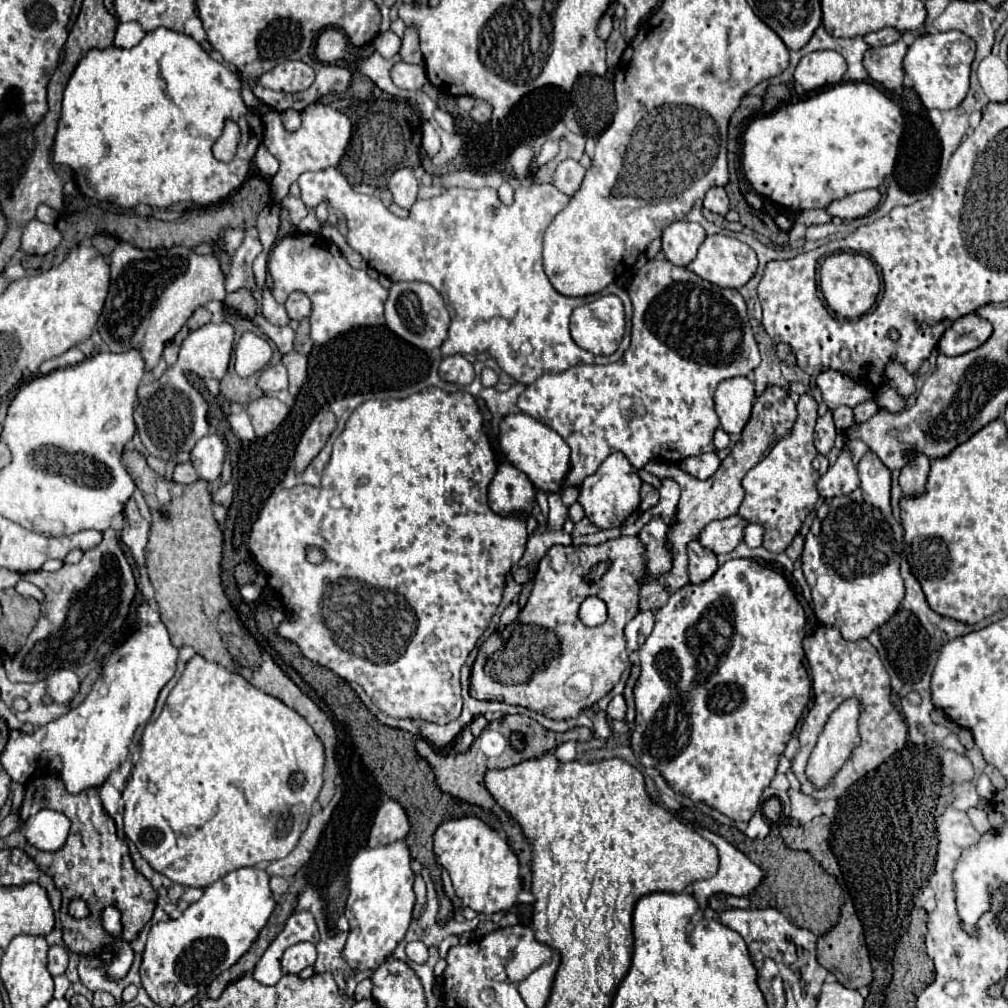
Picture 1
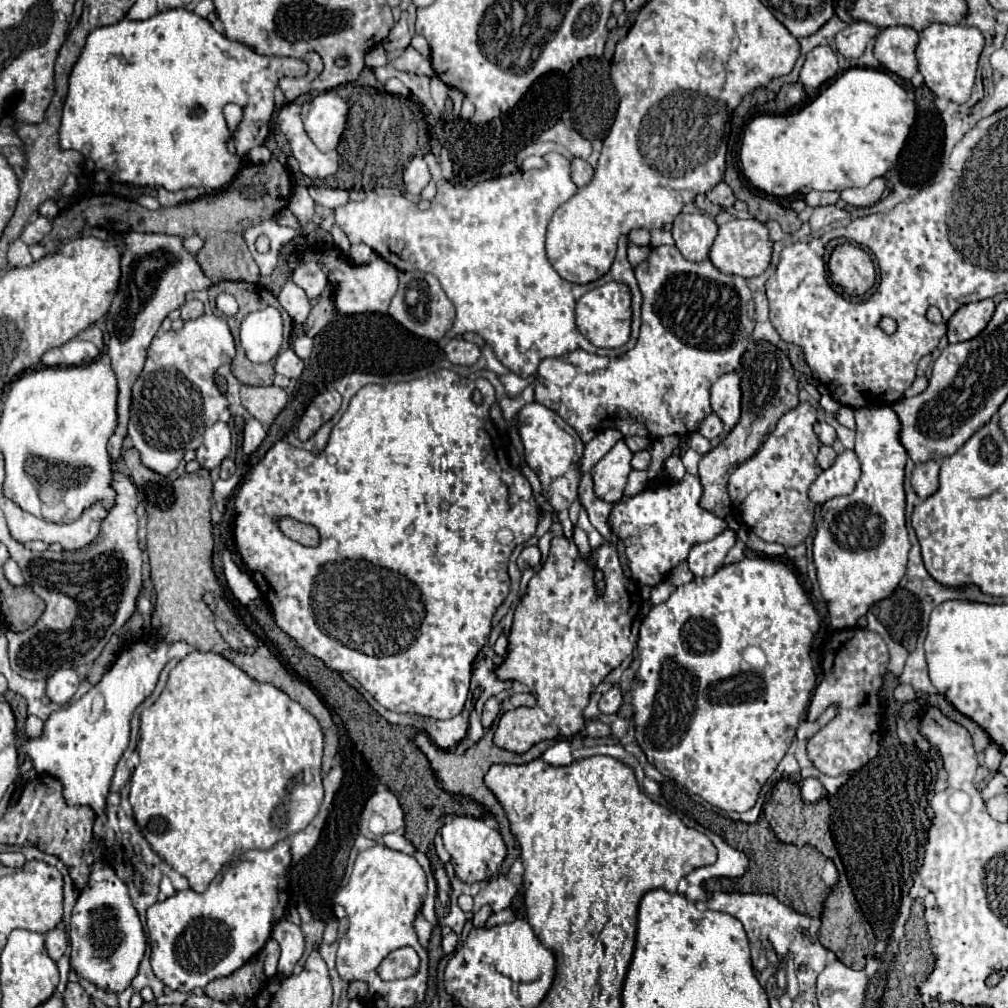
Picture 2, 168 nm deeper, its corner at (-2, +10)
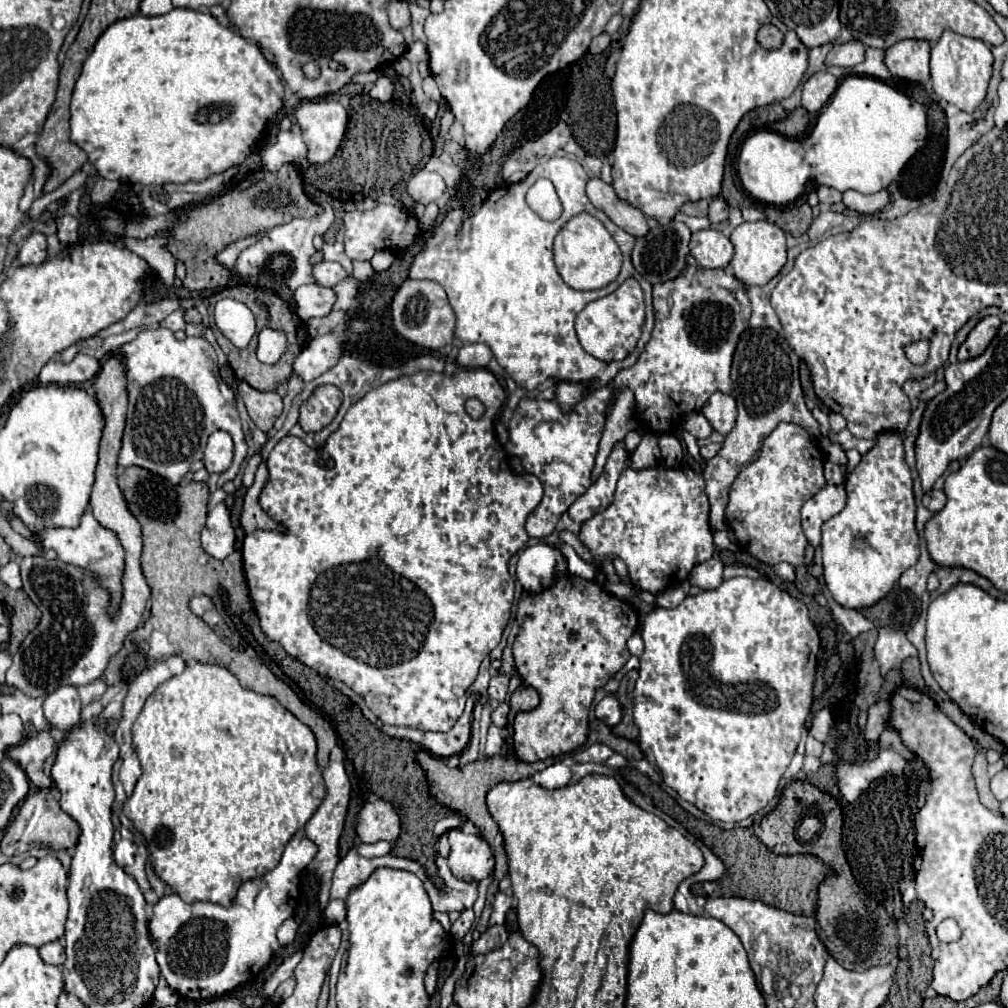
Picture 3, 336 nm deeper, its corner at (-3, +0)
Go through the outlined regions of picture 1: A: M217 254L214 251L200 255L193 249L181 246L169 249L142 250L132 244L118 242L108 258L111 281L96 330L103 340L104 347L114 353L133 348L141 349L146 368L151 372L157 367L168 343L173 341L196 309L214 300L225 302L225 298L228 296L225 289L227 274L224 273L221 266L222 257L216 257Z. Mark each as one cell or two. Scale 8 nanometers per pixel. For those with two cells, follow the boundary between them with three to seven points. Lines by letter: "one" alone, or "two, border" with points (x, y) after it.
A: one

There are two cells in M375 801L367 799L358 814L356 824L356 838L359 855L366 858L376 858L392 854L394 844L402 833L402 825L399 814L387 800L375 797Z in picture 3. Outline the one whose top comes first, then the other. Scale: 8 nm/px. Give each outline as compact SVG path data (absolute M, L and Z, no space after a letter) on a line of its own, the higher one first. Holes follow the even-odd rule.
M367 799L358 814L356 838L358 843L372 844L387 841L395 844L402 833L399 814L387 800Z
M379 841L372 844L357 843L357 846L359 855L366 858L376 858L392 854L394 848L394 844L387 841Z

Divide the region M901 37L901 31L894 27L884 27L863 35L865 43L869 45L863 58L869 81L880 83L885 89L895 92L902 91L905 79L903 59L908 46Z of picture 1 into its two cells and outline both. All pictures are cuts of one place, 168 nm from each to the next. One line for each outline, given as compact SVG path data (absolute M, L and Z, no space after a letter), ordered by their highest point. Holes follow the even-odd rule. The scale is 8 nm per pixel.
M884 27L884 29L880 29L880 31L874 31L868 33L868 35L863 35L865 43L868 43L869 47L891 45L891 43L896 43L896 41L900 40L901 37L901 31L894 27Z
M903 39L883 47L869 47L863 58L863 67L870 82L880 83L889 91L900 92L903 88L905 73L903 59L908 46Z

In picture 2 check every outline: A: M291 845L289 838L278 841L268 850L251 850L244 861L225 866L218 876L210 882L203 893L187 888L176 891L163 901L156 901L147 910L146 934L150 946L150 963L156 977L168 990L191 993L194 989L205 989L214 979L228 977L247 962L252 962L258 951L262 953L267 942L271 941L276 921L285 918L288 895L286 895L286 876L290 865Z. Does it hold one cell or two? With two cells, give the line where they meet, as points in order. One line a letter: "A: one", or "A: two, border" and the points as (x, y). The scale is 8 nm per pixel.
A: one

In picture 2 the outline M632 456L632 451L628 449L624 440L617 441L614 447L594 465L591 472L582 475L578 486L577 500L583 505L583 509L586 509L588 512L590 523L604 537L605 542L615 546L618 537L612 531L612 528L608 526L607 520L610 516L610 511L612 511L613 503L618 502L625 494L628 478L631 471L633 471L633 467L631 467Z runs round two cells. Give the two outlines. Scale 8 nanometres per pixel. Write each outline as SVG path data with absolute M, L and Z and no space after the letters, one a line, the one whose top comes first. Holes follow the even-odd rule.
M624 440L617 441L591 470L594 494L606 503L616 503L625 494L631 467L632 451Z
M591 472L582 475L578 486L577 500L583 505L583 509L586 509L590 523L604 537L605 542L616 546L618 537L607 522L613 504L602 501L594 494Z

